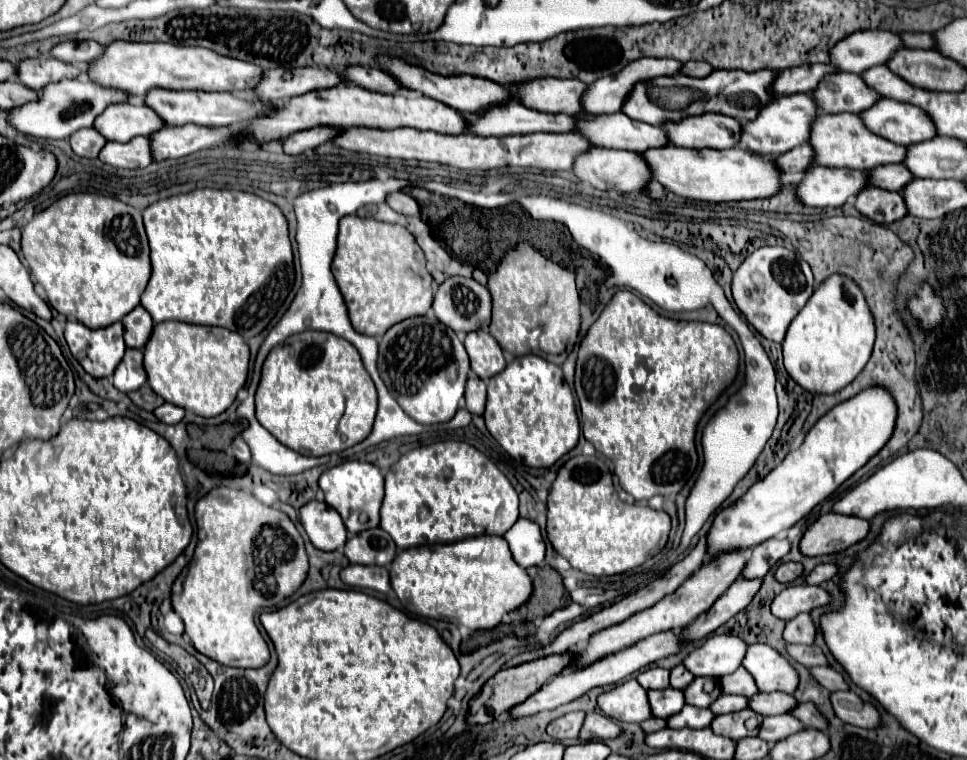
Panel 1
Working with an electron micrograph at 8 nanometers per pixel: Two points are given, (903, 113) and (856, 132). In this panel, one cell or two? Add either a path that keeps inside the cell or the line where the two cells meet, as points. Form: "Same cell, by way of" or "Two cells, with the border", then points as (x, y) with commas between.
Two cells, with the border (858, 113), (860, 119), (864, 121), (864, 125), (872, 133), (885, 137), (885, 140), (890, 140), (895, 144), (905, 145), (906, 147)

